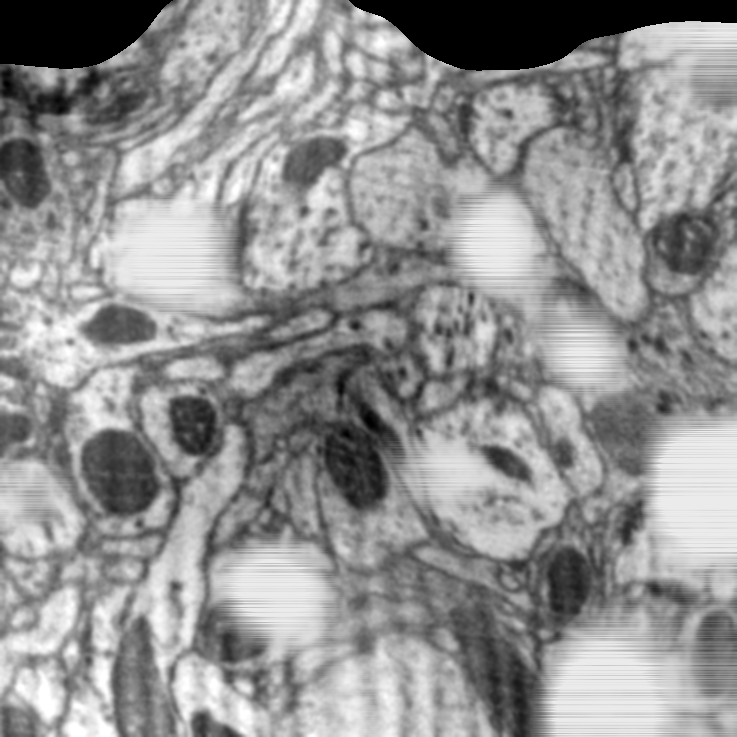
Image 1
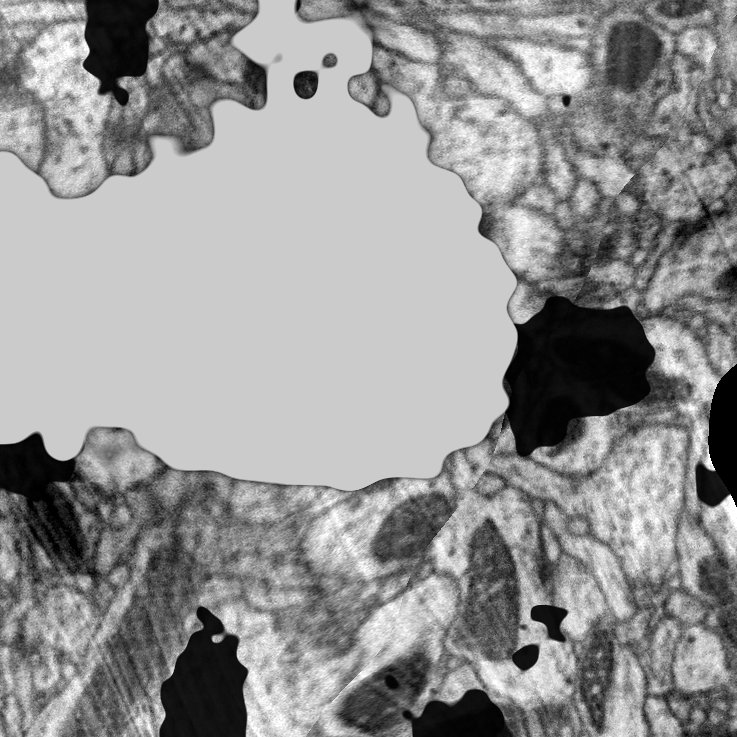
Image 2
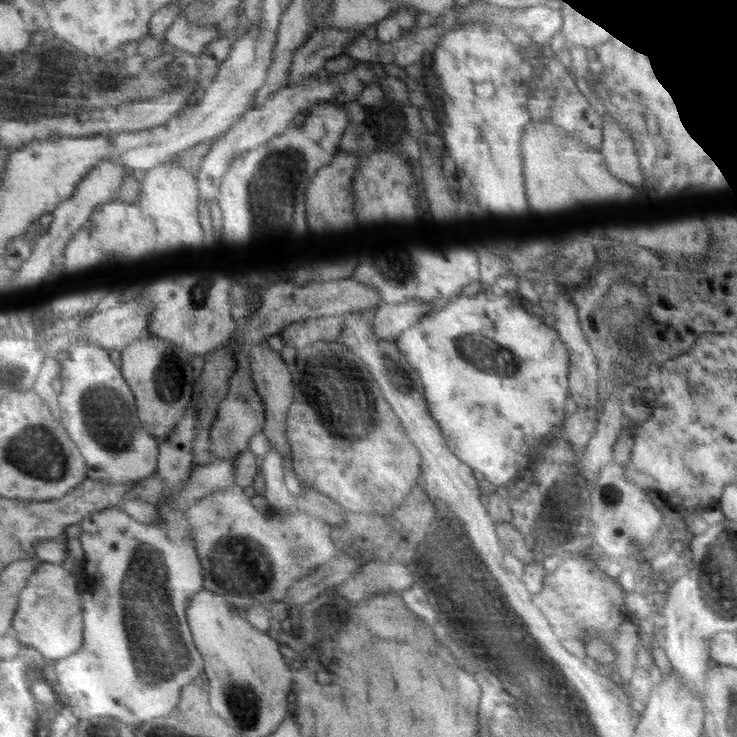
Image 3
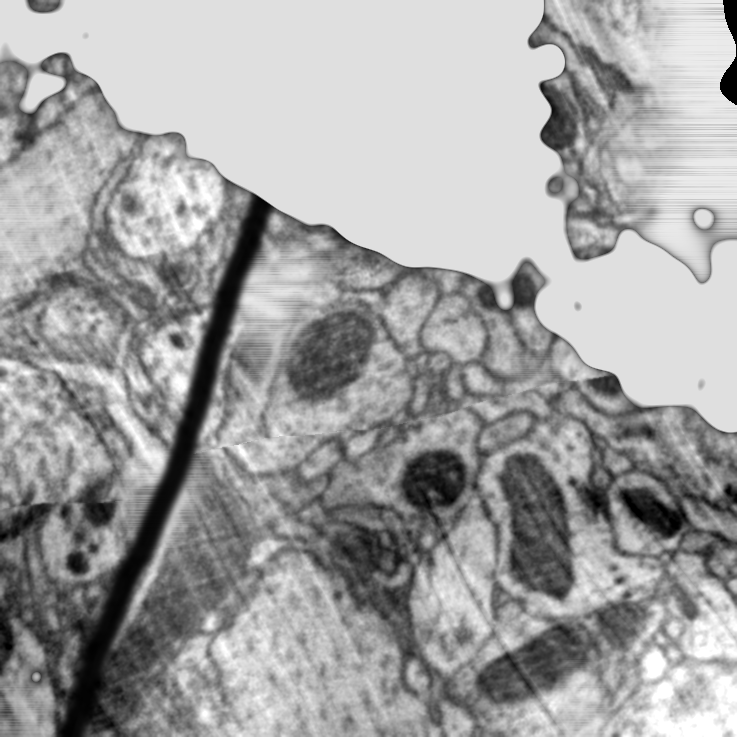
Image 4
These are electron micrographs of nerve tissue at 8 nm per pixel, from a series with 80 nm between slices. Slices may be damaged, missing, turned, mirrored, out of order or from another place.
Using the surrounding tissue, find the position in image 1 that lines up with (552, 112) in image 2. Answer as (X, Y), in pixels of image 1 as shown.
(86, 215)

